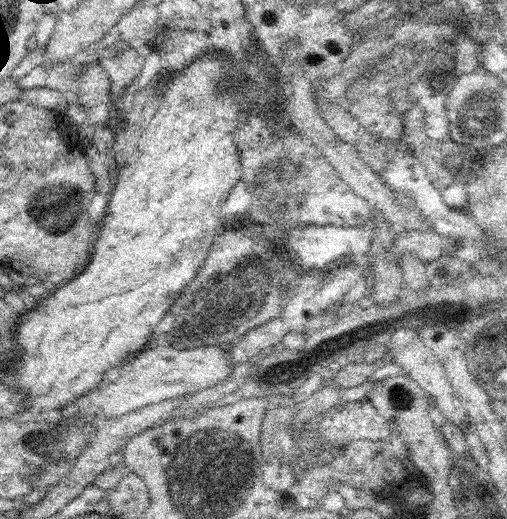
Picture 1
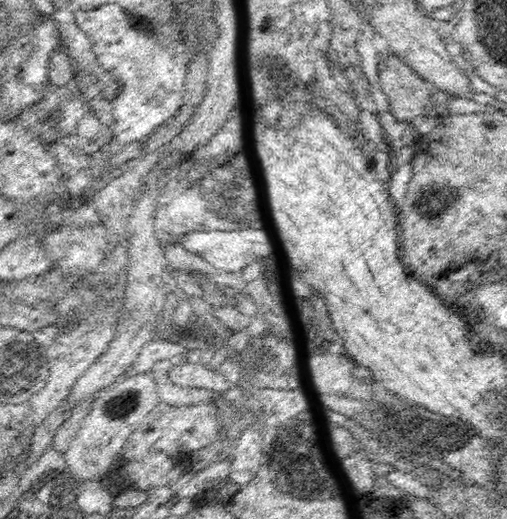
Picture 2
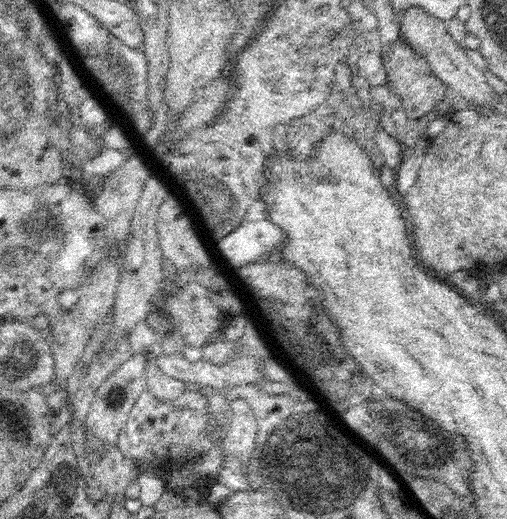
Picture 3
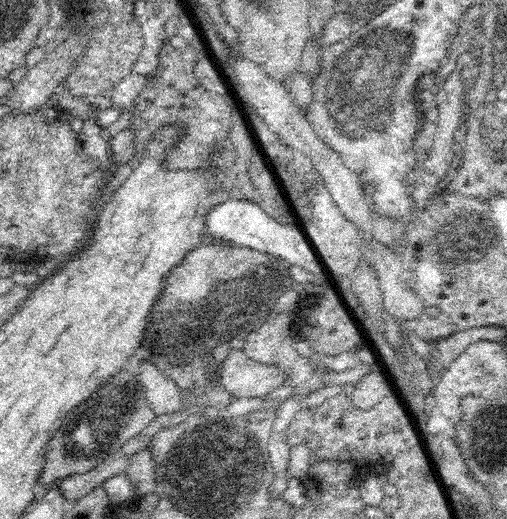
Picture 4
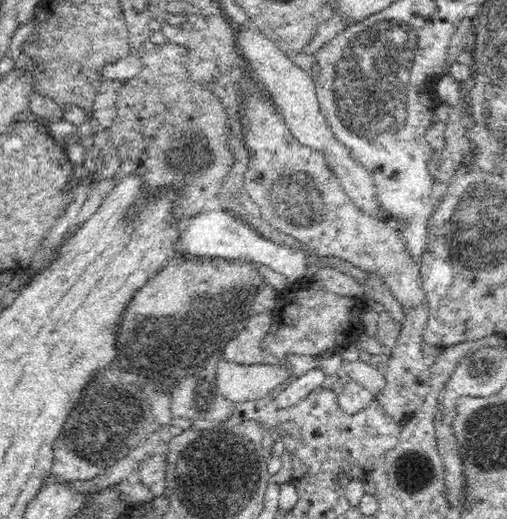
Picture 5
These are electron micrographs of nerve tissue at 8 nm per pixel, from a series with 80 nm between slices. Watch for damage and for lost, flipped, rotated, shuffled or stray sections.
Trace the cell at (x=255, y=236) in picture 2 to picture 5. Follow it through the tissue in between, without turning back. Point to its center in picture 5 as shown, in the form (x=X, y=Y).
(x=216, y=234)

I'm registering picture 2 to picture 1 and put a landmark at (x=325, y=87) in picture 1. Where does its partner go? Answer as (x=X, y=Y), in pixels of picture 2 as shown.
(x=198, y=69)

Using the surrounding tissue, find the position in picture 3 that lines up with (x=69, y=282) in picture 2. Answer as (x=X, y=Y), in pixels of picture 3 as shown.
(x=64, y=272)

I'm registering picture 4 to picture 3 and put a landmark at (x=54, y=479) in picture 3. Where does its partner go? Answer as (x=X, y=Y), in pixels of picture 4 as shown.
(x=461, y=492)

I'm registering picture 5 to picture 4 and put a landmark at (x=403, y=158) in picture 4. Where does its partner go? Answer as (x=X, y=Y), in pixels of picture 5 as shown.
(x=417, y=146)

